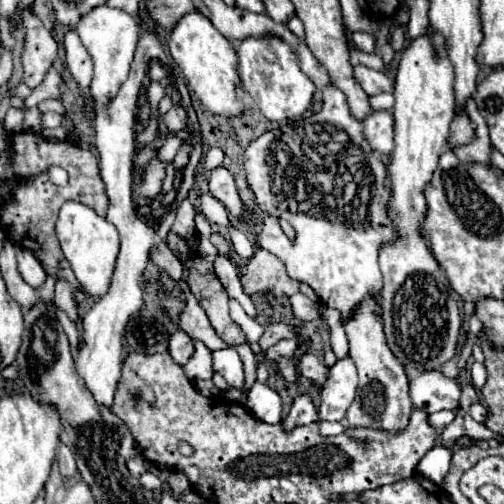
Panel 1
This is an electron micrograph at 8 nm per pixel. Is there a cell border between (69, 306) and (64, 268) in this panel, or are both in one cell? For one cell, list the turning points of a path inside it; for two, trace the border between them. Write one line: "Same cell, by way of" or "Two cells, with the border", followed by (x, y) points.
Same cell, by way of (69, 288)

